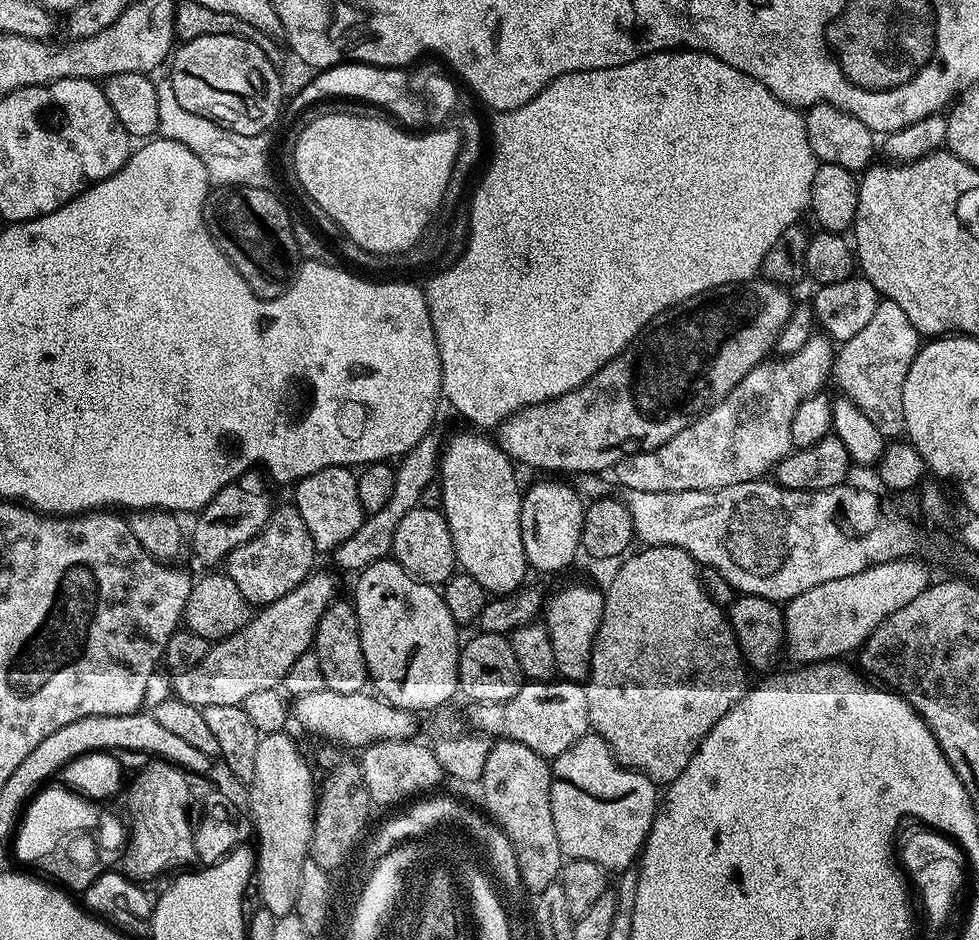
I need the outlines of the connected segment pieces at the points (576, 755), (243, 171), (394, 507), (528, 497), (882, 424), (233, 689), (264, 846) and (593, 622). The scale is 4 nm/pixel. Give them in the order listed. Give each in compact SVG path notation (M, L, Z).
M595 734L578 738L578 742L570 746L570 750L558 754L551 761L550 767L550 814L554 814L554 830L558 830L558 842L565 857L568 860L594 862L612 874L631 869L644 850L644 840L652 829L658 811L657 785L649 776L624 767L612 755L610 745Z
M171 79L156 84L158 98L158 132L163 139L182 142L198 158L202 158L202 166L206 166L209 181L217 185L245 184L255 188L263 188L268 180L268 136L243 136L215 124L212 120L202 118L198 114L190 114L178 106L178 98L174 98L174 86Z
M429 430L411 450L399 457L395 465L396 481L394 482L394 494L390 494L390 502L386 502L382 510L367 513L362 526L358 526L358 530L354 530L354 534L350 534L350 538L346 538L346 542L342 542L342 546L338 546L330 554L330 560L333 560L344 572L359 574L366 566L385 559L392 551L394 530L398 530L398 522L402 522L402 518L406 518L406 514L410 514L410 510L423 501L420 499L423 498L424 491L431 484L433 487L438 476L441 451L442 436L440 440L436 430Z
M540 478L537 484L527 485L520 502L520 525L522 526L522 546L526 550L529 569L540 572L560 572L581 551L580 535L584 521L585 501L571 483L563 484L560 478Z
M881 299L870 323L854 338L843 341L835 353L834 382L840 386L839 391L849 396L886 438L896 438L904 432L902 386L906 386L906 374L921 347L920 332L910 326L910 318L906 318L898 302Z
M313 571L290 594L278 602L263 605L242 630L209 647L206 658L190 670L175 673L175 696L195 708L243 705L246 694L270 690L283 681L286 670L294 666L298 654L309 651L316 638L316 627L329 604L337 599L336 580L328 572Z
M287 731L275 732L269 736L261 735L260 745L258 746L258 754L254 757L254 778L250 782L250 805L252 804L252 810L250 809L251 822L254 825L254 844L256 854L256 867L254 875L254 888L260 891L259 903L266 910L270 910L273 916L285 916L288 912L293 911L296 907L296 899L298 898L298 886L300 885L300 879L302 878L302 866L305 860L309 859L310 849L312 847L312 823L316 817L316 801L318 799L318 780L312 777L312 768L308 765L306 757L300 753L300 748L294 741L288 737Z
M568 584L546 600L542 623L550 634L550 646L554 646L554 662L557 673L563 679L584 682L592 670L592 647L602 622L604 592L588 584Z

